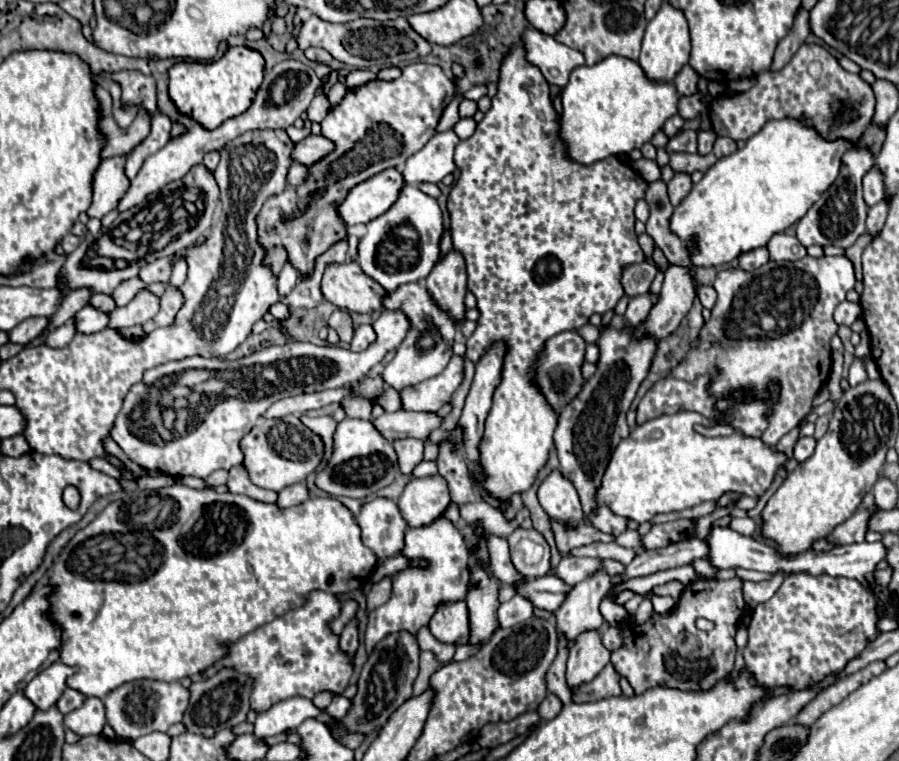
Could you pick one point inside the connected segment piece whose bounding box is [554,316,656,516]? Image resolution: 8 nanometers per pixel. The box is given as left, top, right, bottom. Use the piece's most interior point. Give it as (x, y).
(588, 430)

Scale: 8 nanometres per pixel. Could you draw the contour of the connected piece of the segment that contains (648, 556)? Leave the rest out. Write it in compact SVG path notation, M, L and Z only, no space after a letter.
M692 536L688 540L670 544L668 548L656 548L656 550L646 550L646 552L638 554L624 568L624 576L612 576L610 584L616 586L616 584L622 584L636 576L648 576L648 574L654 574L660 570L684 566L696 558L708 558L708 544L704 540L698 540L696 536Z

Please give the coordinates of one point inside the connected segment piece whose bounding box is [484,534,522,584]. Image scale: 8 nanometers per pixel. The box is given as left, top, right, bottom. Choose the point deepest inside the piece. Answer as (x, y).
(499, 564)

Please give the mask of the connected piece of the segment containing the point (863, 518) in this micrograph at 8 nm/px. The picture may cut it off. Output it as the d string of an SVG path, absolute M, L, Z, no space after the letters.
M860 506L850 520L846 520L844 524L840 524L840 526L832 532L830 540L832 540L834 544L864 542L864 536L866 536L866 532L868 532L868 520L872 518L872 512L876 512L876 510L868 510L868 508Z

